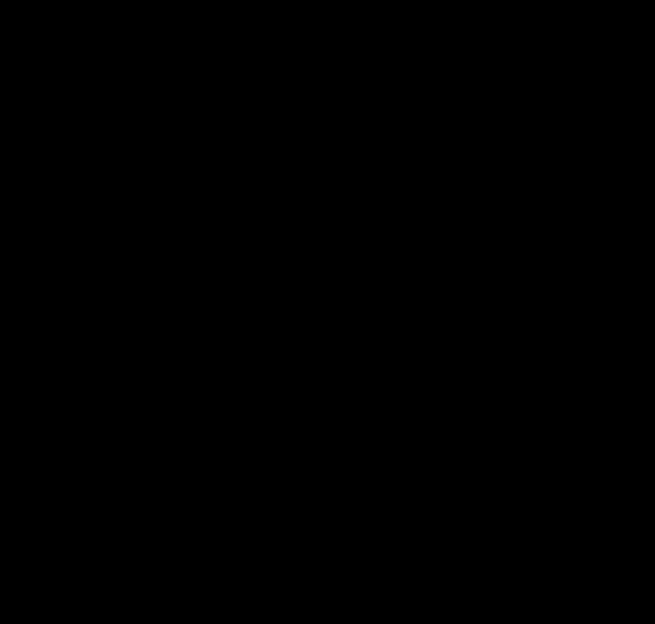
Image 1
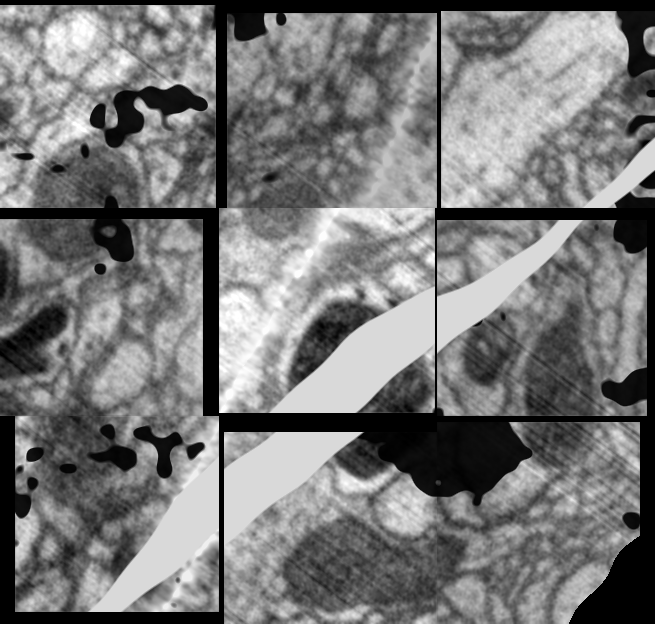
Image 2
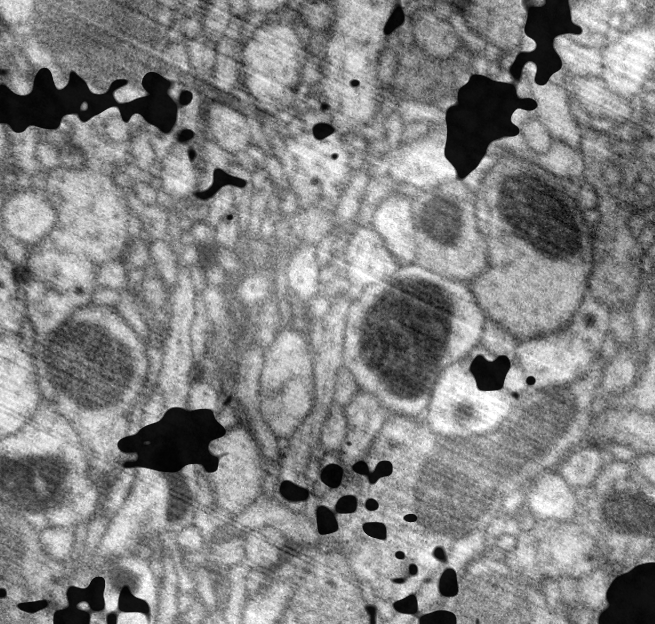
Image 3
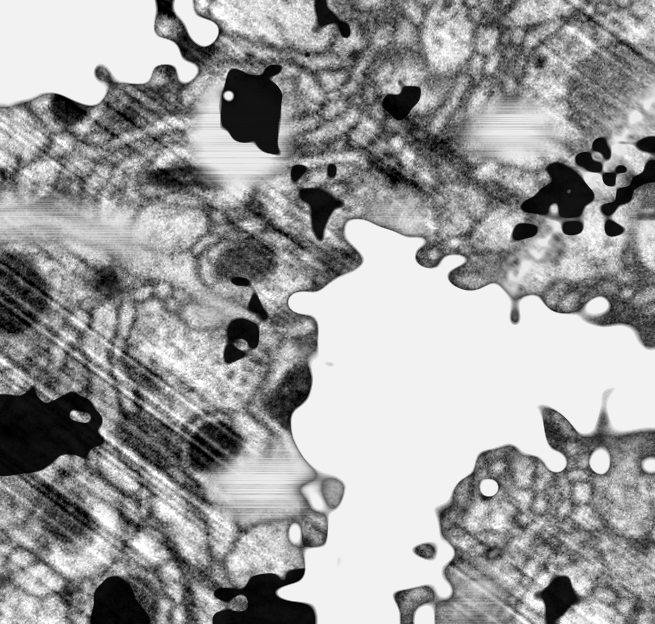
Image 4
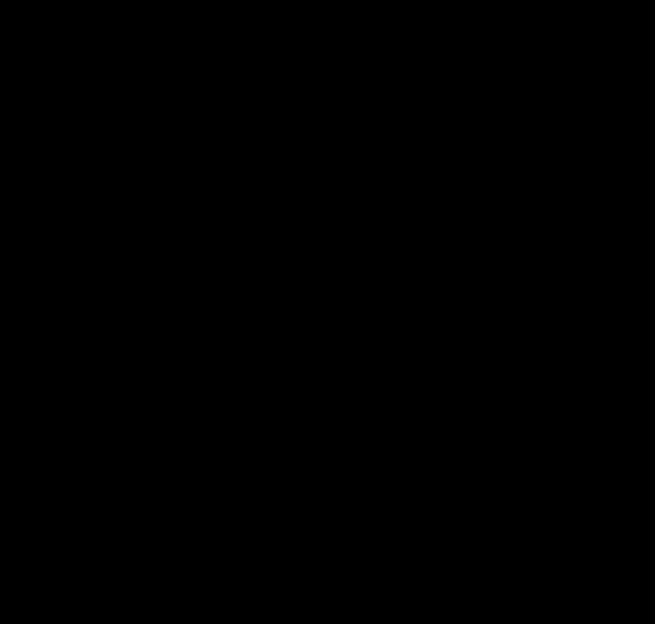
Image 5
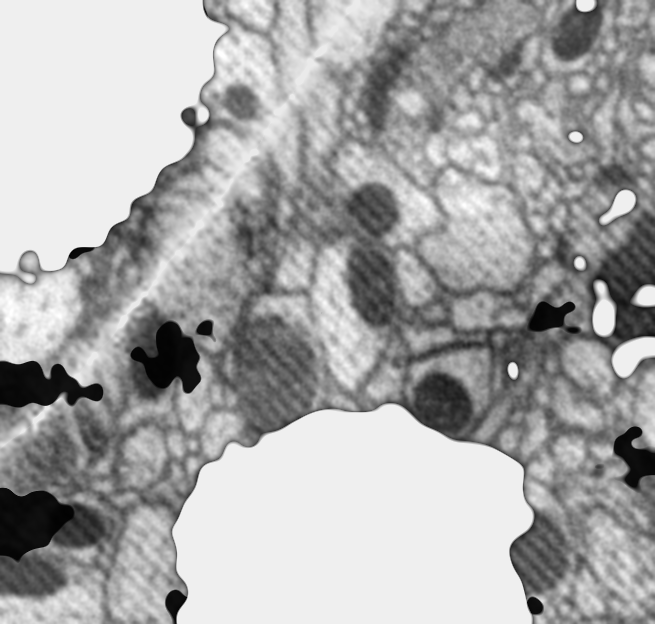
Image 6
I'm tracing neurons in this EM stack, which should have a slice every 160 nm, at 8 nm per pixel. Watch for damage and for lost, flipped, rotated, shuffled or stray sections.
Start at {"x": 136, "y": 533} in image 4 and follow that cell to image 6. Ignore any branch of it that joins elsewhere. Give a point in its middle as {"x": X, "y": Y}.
{"x": 570, "y": 449}

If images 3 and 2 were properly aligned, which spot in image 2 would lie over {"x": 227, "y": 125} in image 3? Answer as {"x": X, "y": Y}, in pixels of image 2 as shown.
{"x": 355, "y": 98}

